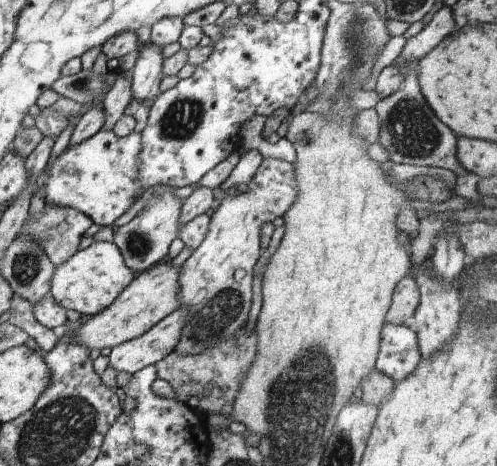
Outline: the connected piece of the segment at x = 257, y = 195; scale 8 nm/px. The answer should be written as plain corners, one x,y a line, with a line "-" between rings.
264,158
249,182
248,189
246,192
231,192
217,202
204,241
194,249
182,266
178,279
178,301
182,305
178,309
186,309
188,315
186,325
182,329
182,337
175,347
176,353
180,355
196,355
208,347
216,347
218,343
232,339
238,333
238,329
246,325
252,305
253,270
263,250
260,245
262,226
266,222
274,221
276,217
283,217
296,201
298,185
294,165
282,159

